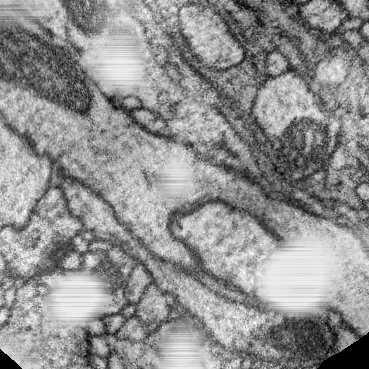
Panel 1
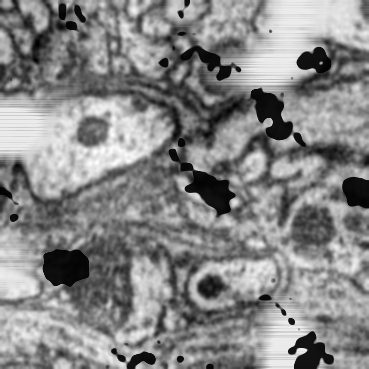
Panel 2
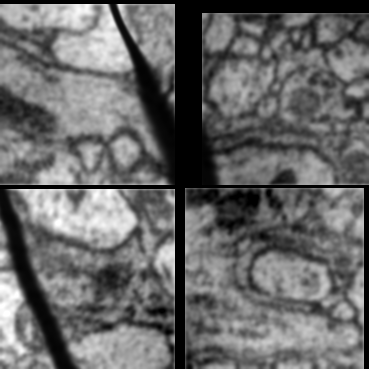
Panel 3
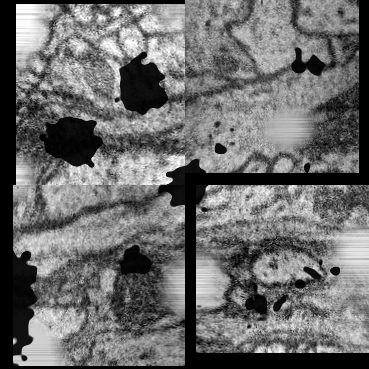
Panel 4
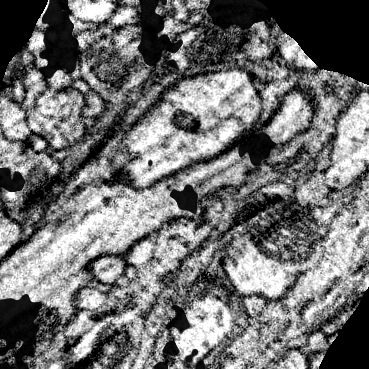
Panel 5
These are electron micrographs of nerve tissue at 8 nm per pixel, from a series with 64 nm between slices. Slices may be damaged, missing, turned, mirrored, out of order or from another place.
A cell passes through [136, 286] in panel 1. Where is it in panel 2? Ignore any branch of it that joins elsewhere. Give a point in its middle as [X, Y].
[118, 64]

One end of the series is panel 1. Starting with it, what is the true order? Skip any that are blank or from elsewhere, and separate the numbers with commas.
1, 4, 5, 3, 2

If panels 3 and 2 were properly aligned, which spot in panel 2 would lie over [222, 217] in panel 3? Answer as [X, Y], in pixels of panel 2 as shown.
[323, 241]

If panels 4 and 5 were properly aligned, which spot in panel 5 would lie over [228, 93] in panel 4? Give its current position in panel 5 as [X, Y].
[62, 209]

